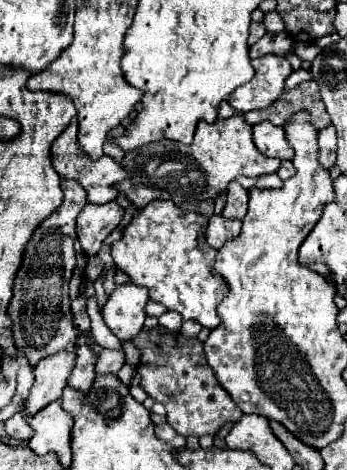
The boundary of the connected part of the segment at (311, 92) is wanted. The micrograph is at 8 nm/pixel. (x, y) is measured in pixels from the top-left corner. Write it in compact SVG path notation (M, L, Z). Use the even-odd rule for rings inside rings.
M304 81L300 83L298 87L294 87L292 91L286 91L280 95L280 99L270 105L268 109L262 109L262 111L252 111L252 113L246 113L244 119L246 123L254 125L258 121L264 121L264 119L270 119L274 125L284 125L286 119L300 111L300 109L308 109L312 119L314 119L314 125L318 129L330 125L330 115L326 113L324 109L324 103L320 99L320 89L314 81Z

